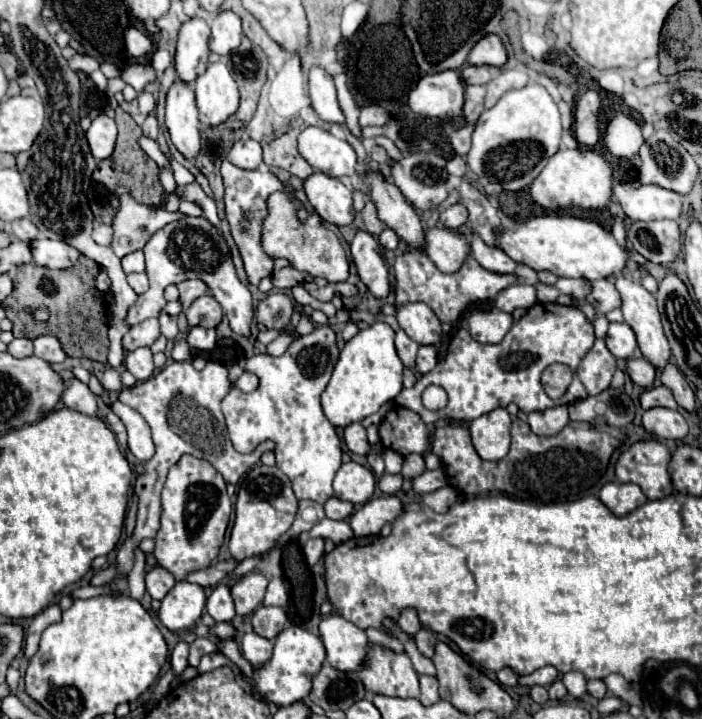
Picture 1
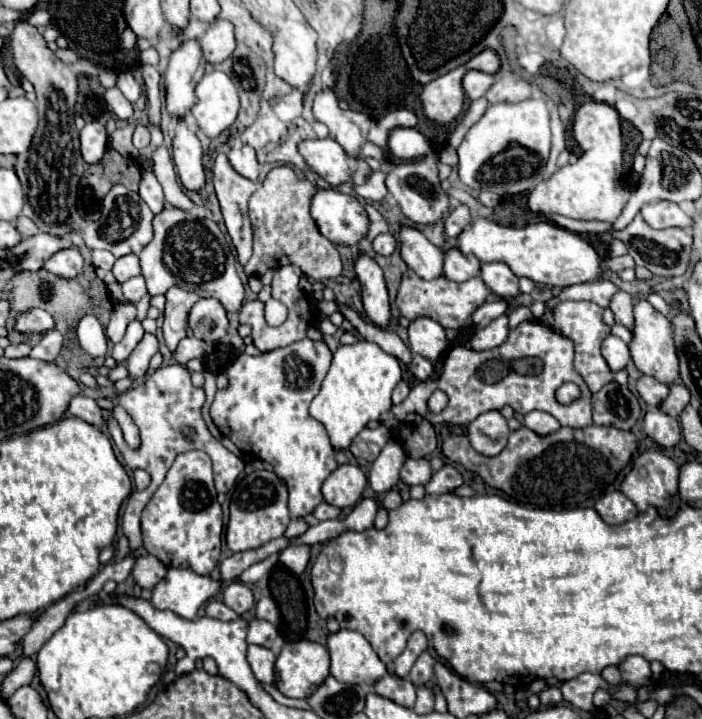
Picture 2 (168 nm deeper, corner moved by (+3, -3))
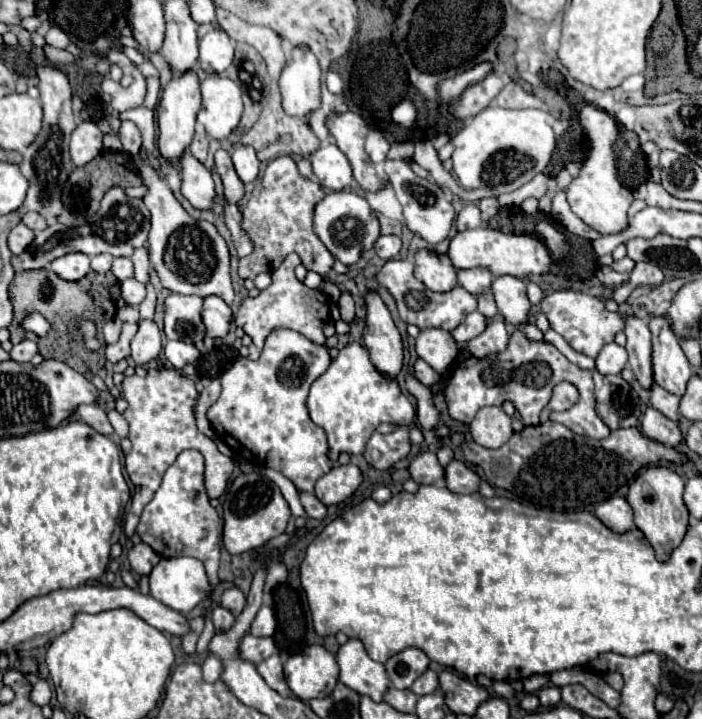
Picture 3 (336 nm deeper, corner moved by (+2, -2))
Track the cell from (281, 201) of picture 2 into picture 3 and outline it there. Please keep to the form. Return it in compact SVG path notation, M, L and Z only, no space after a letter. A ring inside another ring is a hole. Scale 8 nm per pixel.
M288 155L276 157L268 163L260 183L254 187L246 207L242 209L242 229L254 243L254 251L248 257L242 257L238 263L238 275L242 279L256 279L258 273L272 273L280 267L288 253L298 253L302 265L308 271L316 271L318 275L326 275L334 257L322 241L312 231L312 215L318 201L324 199L324 191L316 179L306 179L298 173L296 161Z

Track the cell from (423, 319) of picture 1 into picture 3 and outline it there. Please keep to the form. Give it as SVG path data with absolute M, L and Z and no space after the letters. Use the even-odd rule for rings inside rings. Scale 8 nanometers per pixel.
M426 329L420 331L416 339L416 353L420 359L424 359L438 375L444 375L450 365L454 363L458 355L458 345L454 339L450 339L448 331L438 331L438 329Z

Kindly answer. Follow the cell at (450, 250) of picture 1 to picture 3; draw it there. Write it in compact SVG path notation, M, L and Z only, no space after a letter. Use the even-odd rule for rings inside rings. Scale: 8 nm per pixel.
M466 269L466 271L458 271L458 283L472 295L482 295L484 291L488 291L492 287L494 277L490 275L490 271L486 269Z

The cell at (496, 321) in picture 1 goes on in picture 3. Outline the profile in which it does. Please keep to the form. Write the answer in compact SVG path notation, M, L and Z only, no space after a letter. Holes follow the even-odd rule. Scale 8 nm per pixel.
M496 317L486 325L482 335L468 341L468 351L470 351L470 355L474 355L478 359L502 353L506 349L506 345L508 345L508 337L510 335L508 335L504 319Z

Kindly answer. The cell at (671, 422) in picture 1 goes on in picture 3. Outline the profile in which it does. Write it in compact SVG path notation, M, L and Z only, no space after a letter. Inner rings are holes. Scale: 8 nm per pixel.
M648 407L642 419L642 433L652 439L658 441L662 445L668 447L676 447L682 441L682 431L678 427L678 423L674 423L672 419L664 417L660 411L656 411L654 407Z

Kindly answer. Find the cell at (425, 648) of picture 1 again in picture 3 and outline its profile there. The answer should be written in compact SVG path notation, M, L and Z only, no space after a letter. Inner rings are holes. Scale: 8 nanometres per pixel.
M428 669L414 681L410 691L416 695L428 695L428 693L434 693L436 687L438 687L438 675L432 669Z

